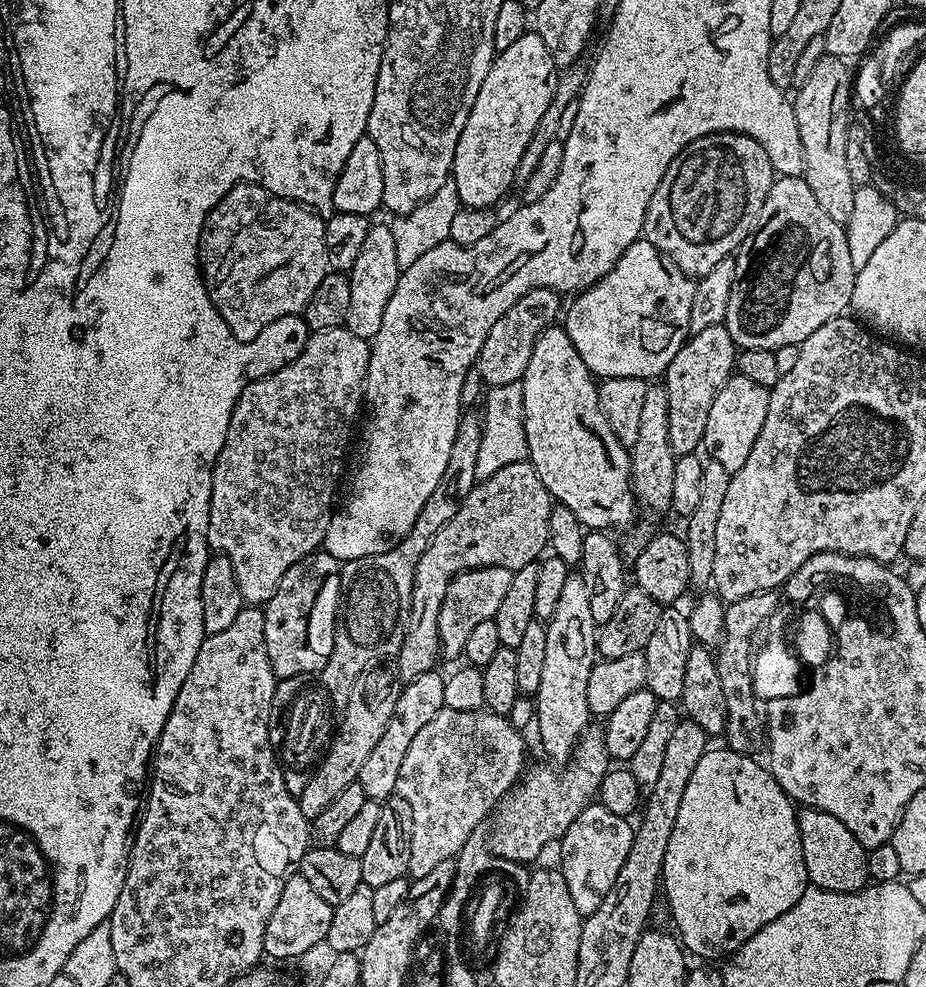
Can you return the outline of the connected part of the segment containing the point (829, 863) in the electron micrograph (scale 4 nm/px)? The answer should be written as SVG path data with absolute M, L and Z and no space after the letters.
M804 810L799 813L798 819L802 858L806 862L809 885L831 892L863 892L870 880L868 854L858 838L854 838L854 834L850 834L850 830L846 830L846 826L834 818L834 814Z

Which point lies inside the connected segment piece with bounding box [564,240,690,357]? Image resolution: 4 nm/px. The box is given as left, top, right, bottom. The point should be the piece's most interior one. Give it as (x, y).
(625, 304)

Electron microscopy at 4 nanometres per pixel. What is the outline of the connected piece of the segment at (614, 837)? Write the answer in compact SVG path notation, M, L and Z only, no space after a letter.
M593 802L582 810L582 814L578 814L578 818L574 818L574 822L570 822L566 834L558 841L558 849L560 848L558 867L566 882L566 890L582 918L594 914L594 910L598 910L598 906L602 906L606 894L610 894L610 890L626 862L626 856L630 854L634 828L631 823L629 825L628 823L629 821L625 817L610 814L610 810L606 810L599 802Z

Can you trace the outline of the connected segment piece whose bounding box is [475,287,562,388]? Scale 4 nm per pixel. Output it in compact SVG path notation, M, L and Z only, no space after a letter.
M552 287L532 288L520 296L518 302L498 318L498 322L494 322L475 364L487 387L514 383L523 377L533 347L544 330L555 321L560 299L561 295Z

